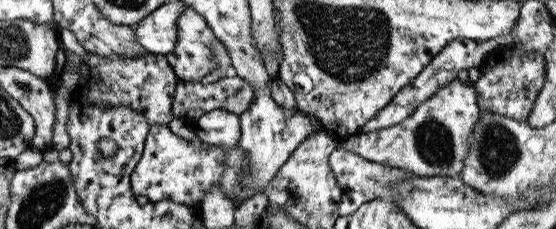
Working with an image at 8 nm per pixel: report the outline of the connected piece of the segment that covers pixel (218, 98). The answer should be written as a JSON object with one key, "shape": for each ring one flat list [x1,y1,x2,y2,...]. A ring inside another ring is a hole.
{"shape":[[238,76,201,83,181,82,176,86,172,115,188,123,198,120,200,116,204,116,204,114,208,114,212,110,223,109,240,116,252,106,252,102,254,102,254,89,248,85,248,82]]}

